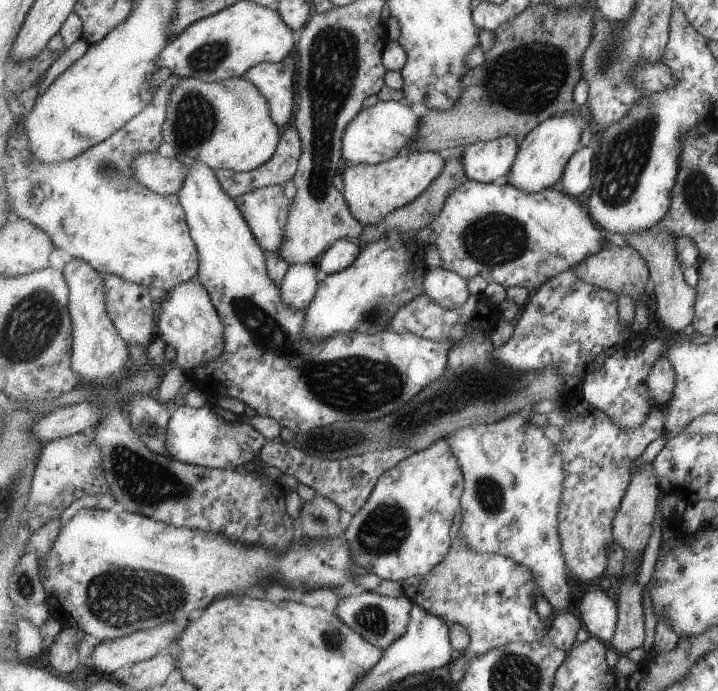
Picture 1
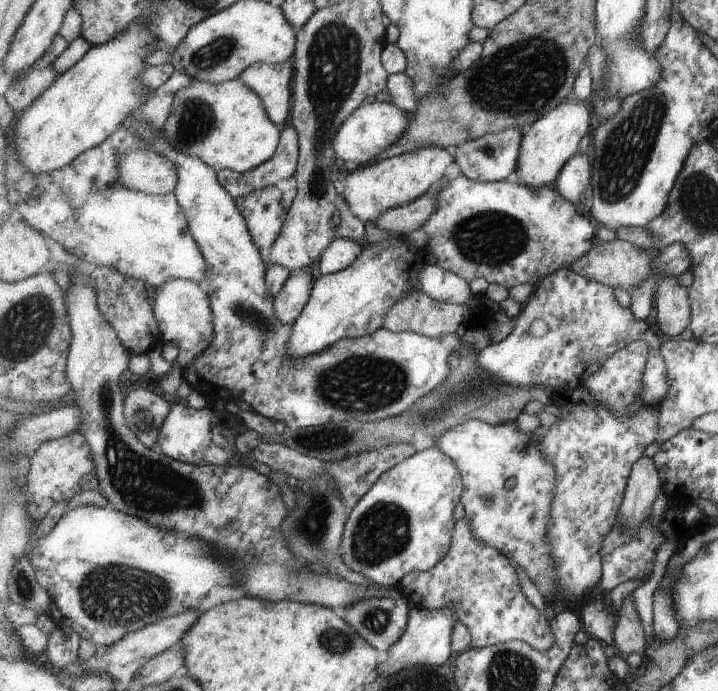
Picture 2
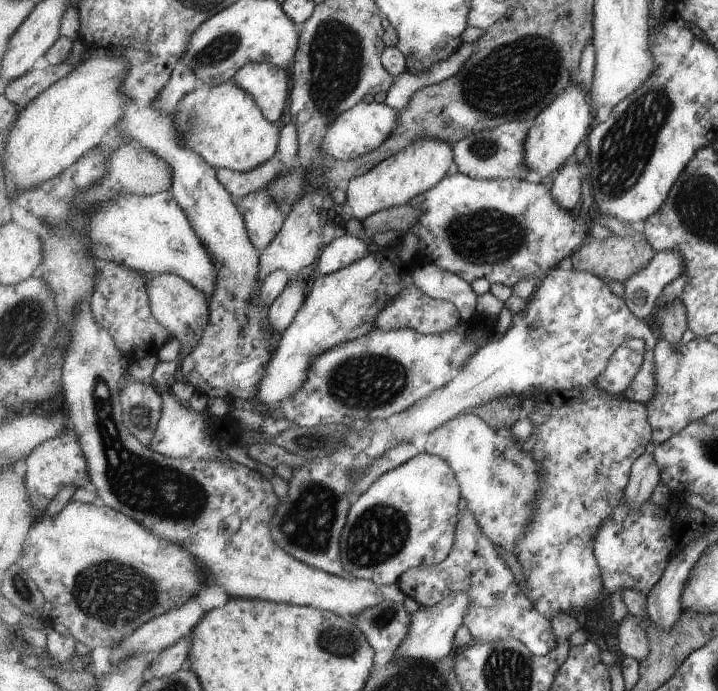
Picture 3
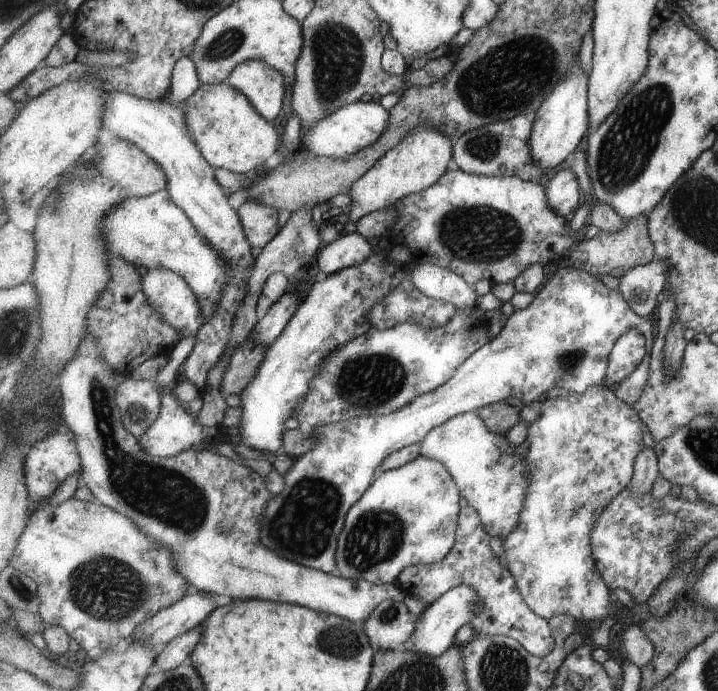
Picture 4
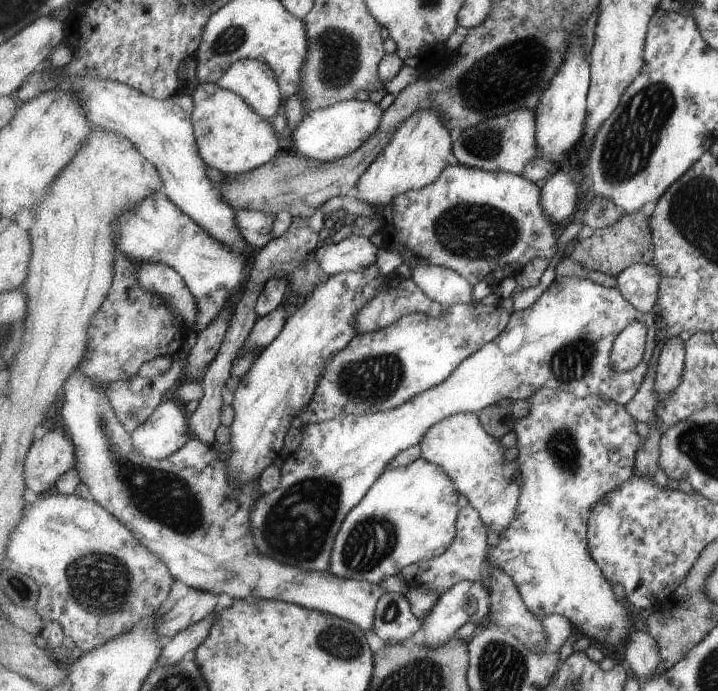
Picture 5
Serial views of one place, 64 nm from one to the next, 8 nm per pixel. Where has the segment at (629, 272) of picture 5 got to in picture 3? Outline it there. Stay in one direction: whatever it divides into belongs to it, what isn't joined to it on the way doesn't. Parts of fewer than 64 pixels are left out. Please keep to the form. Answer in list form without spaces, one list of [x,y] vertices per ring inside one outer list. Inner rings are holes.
[[[658,252],[645,270],[633,274],[625,282],[625,302],[640,319],[647,318],[657,308],[657,300],[665,286],[684,272],[685,262],[679,252]]]

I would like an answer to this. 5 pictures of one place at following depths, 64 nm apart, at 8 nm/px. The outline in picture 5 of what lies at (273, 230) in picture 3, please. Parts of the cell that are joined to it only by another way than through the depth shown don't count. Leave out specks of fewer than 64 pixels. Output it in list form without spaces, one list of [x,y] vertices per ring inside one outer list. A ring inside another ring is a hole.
[[[241,208],[237,211],[237,226],[253,250],[263,249],[275,238],[271,234],[275,217],[275,214],[267,214],[261,210]]]

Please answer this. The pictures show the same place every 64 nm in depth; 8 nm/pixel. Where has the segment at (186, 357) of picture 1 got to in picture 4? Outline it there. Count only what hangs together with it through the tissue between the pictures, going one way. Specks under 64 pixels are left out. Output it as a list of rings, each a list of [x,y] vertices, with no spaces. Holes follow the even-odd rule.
[[[167,268],[144,270],[143,279],[144,291],[149,297],[149,302],[163,314],[165,322],[169,322],[175,330],[180,330],[181,338],[195,337],[208,319],[203,314],[203,304],[199,302],[199,296],[193,292],[187,280],[181,274],[167,270]]]

